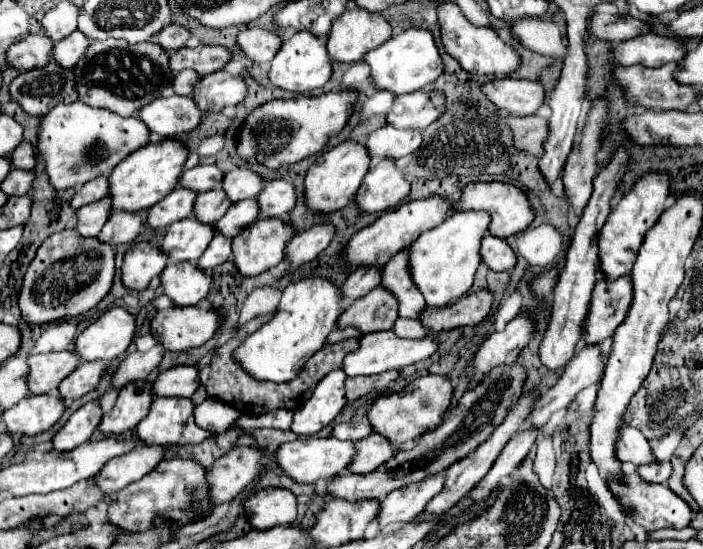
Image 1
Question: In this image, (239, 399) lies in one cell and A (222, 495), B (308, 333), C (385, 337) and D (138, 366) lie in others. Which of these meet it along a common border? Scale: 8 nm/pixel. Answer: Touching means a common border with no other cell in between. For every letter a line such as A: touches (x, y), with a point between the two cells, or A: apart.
A: apart
B: touches (257, 377)
C: touches (349, 353)
D: apart

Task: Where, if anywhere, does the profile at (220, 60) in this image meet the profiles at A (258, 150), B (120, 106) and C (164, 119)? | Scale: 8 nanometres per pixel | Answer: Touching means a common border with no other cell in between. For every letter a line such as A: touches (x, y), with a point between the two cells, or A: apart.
A: apart
B: touches (170, 63)
C: apart

